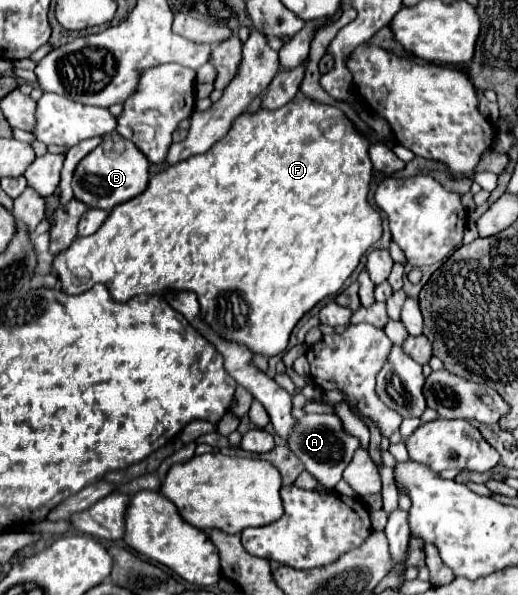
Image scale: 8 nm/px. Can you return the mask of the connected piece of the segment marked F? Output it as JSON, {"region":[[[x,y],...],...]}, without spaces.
{"region":[[[296,97],[294,101],[276,111],[260,109],[254,115],[244,113],[232,123],[232,129],[224,135],[224,139],[216,141],[206,153],[194,155],[192,159],[184,159],[184,163],[176,163],[176,167],[168,167],[164,171],[154,173],[146,191],[110,209],[108,219],[94,235],[76,237],[68,251],[56,253],[52,261],[52,271],[60,279],[62,291],[68,295],[84,293],[96,283],[106,285],[114,301],[128,301],[136,295],[166,295],[178,291],[194,291],[200,303],[200,319],[204,319],[204,323],[208,323],[208,327],[216,335],[226,341],[240,343],[252,353],[270,359],[274,355],[280,355],[288,347],[288,337],[300,317],[324,297],[334,295],[356,269],[364,251],[368,251],[370,245],[376,243],[382,235],[380,215],[368,203],[368,189],[372,183],[372,163],[368,157],[368,147],[370,141],[354,129],[352,121],[348,121],[348,117],[338,107],[312,103],[306,97]]]}

